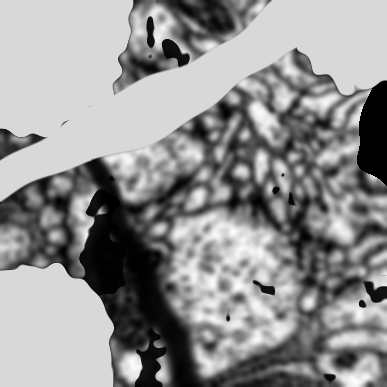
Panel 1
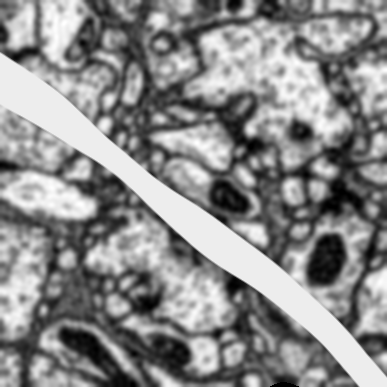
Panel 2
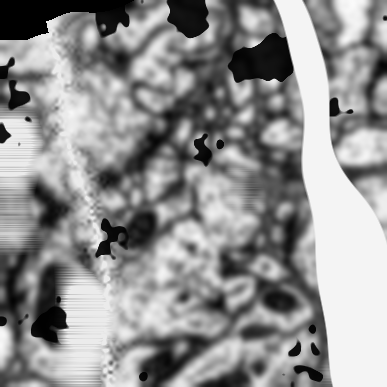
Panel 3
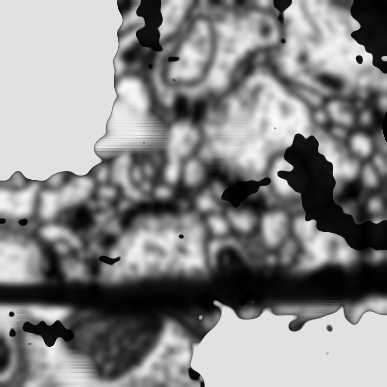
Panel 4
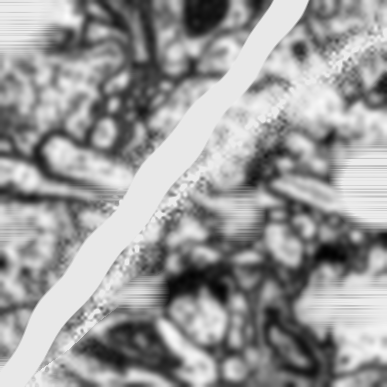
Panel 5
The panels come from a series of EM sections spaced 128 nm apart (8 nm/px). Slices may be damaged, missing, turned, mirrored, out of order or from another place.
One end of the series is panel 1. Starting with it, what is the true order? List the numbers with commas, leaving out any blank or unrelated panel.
1, 4, 3, 2, 5

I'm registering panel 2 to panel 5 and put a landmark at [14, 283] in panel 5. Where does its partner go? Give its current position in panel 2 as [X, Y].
[3, 324]

